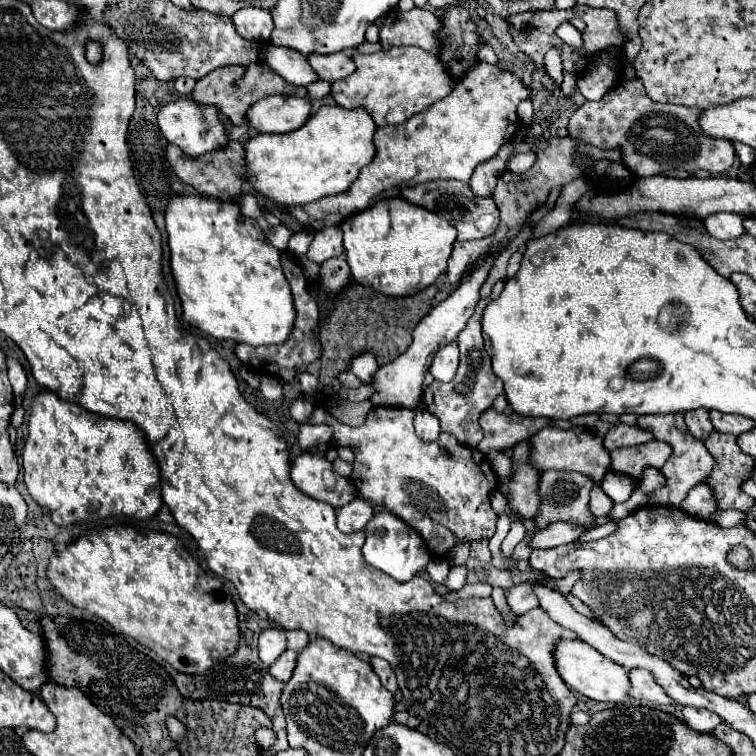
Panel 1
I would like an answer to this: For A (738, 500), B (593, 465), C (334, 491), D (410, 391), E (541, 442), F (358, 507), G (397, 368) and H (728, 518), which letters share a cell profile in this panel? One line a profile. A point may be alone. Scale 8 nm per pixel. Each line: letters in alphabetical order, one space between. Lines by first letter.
A
B E
C
D G
F
H

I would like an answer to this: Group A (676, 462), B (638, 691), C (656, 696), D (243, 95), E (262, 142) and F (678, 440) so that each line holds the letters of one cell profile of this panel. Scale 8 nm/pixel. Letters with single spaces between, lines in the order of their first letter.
A F
B C
D
E

